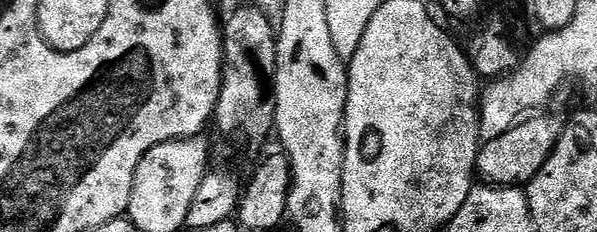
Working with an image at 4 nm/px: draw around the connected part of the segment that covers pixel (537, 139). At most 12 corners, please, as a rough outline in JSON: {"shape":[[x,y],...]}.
{"shape":[[531,114],[484,143],[487,186],[526,186],[545,166],[564,117]]}

